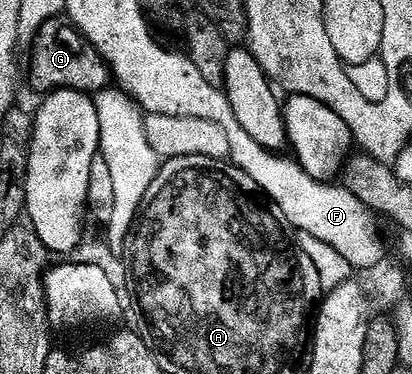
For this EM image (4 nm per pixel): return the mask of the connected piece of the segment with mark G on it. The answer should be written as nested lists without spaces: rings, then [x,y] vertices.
[[[50,21],[45,23],[32,36],[33,68],[28,68],[30,79],[42,93],[58,90],[75,90],[84,93],[96,93],[108,88],[111,83],[109,64],[97,50],[85,40],[85,36],[68,22]]]

